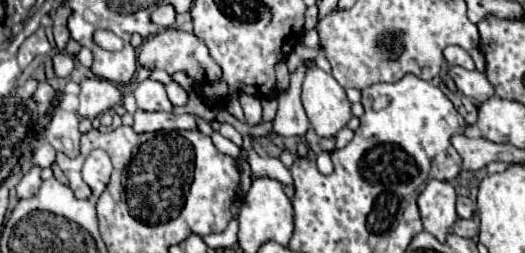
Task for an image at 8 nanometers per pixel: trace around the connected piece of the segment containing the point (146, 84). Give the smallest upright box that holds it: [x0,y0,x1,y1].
[133,78,173,112]

